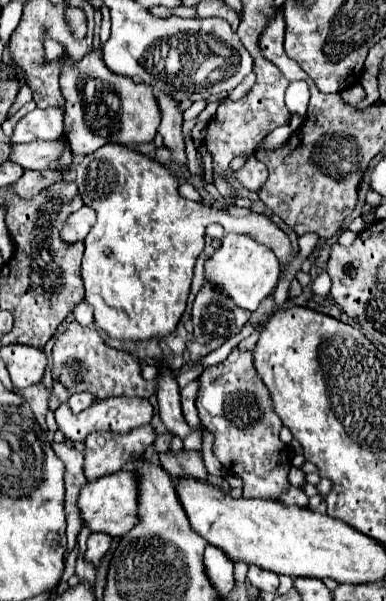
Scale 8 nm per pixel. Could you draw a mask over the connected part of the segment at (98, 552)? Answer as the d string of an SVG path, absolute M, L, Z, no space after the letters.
M91 533L87 539L87 551L83 555L85 563L91 563L95 569L99 569L101 559L107 555L107 551L111 549L113 537L107 533Z

